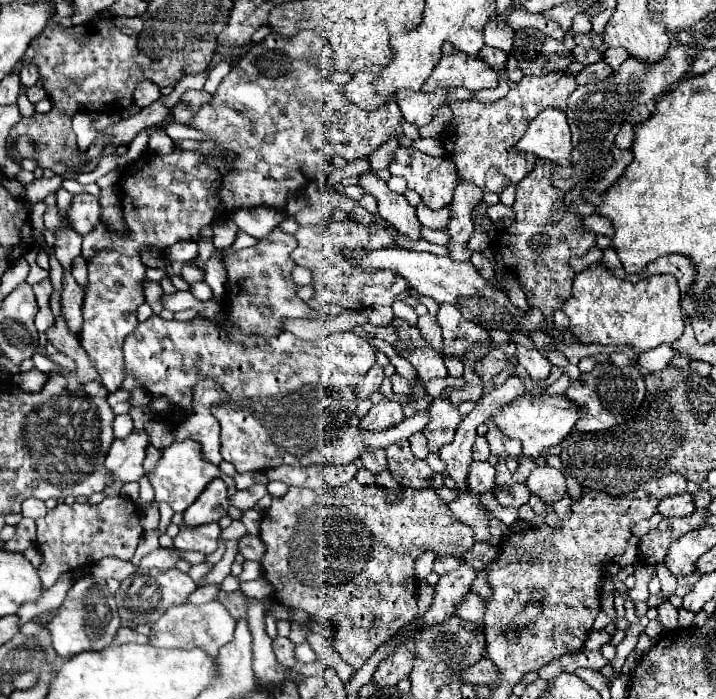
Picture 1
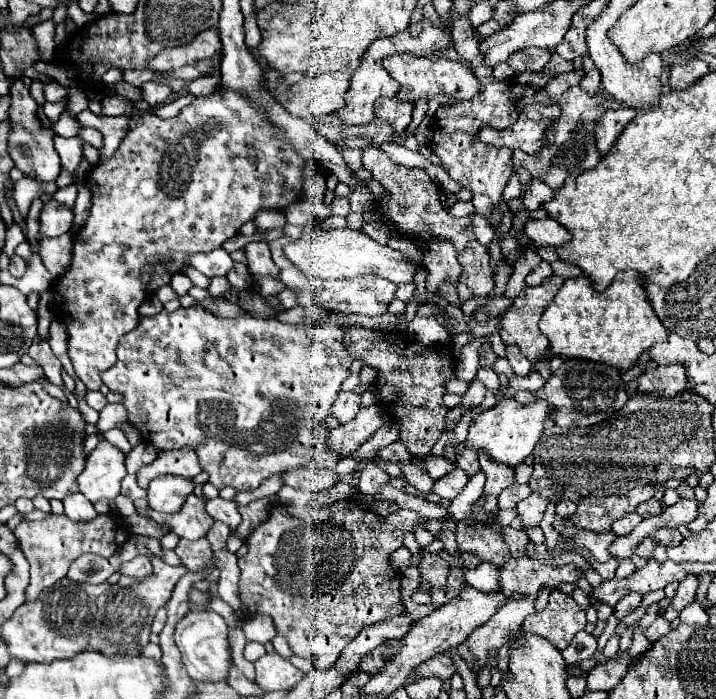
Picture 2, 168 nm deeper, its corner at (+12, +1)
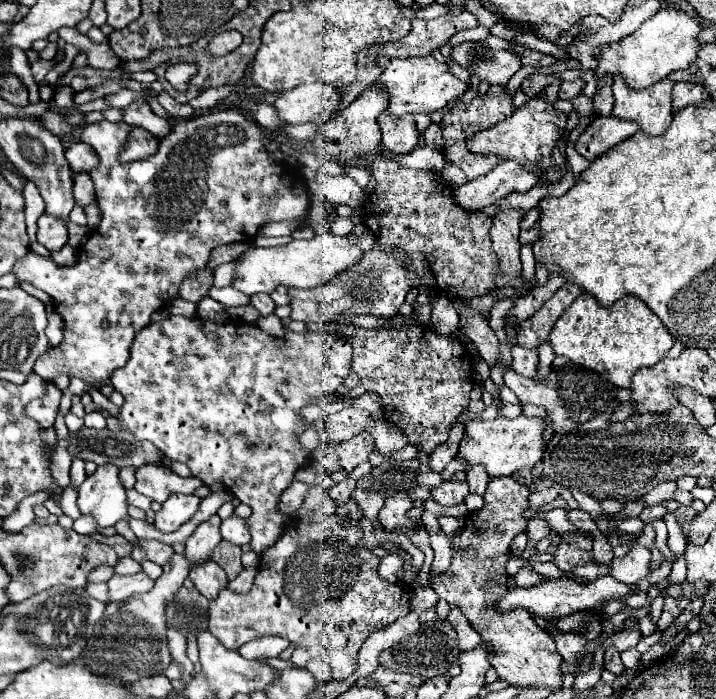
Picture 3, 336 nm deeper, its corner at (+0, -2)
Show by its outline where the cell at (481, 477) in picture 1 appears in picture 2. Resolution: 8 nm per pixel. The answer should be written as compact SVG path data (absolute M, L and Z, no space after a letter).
M454 467L448 475L444 475L442 479L436 481L432 491L436 495L440 495L442 499L454 499L464 489L466 483L468 483L468 473L464 473L464 469L460 469L460 467Z

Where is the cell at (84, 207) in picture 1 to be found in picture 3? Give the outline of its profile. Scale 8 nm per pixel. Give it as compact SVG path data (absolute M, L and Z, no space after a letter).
M42 214L38 218L38 234L36 234L38 242L48 250L48 252L56 252L60 250L66 240L68 240L68 228L62 220L56 220L48 214Z

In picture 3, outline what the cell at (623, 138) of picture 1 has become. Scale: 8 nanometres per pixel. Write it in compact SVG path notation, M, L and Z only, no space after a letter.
M596 116L592 120L592 124L578 136L576 152L582 154L588 162L592 162L594 158L598 158L604 152L608 152L610 148L614 148L614 144L630 138L636 130L640 130L640 126L636 122L618 120L614 116L610 116L610 118Z

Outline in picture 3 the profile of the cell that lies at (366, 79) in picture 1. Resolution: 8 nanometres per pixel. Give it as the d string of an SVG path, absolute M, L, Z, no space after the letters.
M302 84L300 88L280 92L274 102L278 118L290 124L302 124L330 116L340 104L340 94L332 84Z

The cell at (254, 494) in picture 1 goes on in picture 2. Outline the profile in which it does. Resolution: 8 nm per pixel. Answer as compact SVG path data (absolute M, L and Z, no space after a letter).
M216 497L216 499L210 499L206 503L206 509L208 513L216 519L216 521L222 521L226 523L228 527L236 527L240 523L240 513L238 513L238 503L234 499L222 499L222 497Z

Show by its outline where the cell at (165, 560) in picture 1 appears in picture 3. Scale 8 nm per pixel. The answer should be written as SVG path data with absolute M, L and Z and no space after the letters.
M138 572L134 576L112 576L108 582L110 602L128 600L134 594L148 592L152 586L154 586L154 580L148 578L144 572Z

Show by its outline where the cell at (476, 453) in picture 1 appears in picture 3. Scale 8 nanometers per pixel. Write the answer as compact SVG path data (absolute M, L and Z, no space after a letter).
M472 466L468 472L468 490L470 494L478 494L478 496L484 496L486 492L486 486L488 486L488 474L484 472L484 466Z

